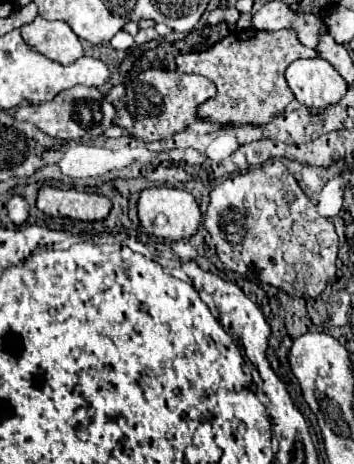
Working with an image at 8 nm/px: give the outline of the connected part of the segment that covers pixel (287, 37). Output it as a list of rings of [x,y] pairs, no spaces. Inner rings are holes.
[[[293,29],[279,31],[235,31],[211,49],[201,53],[177,55],[177,69],[183,73],[199,73],[217,85],[217,95],[199,107],[199,115],[215,123],[233,125],[265,125],[273,119],[273,113],[283,111],[293,99],[293,91],[285,81],[285,69],[295,59],[318,57],[315,49],[299,43]]]

